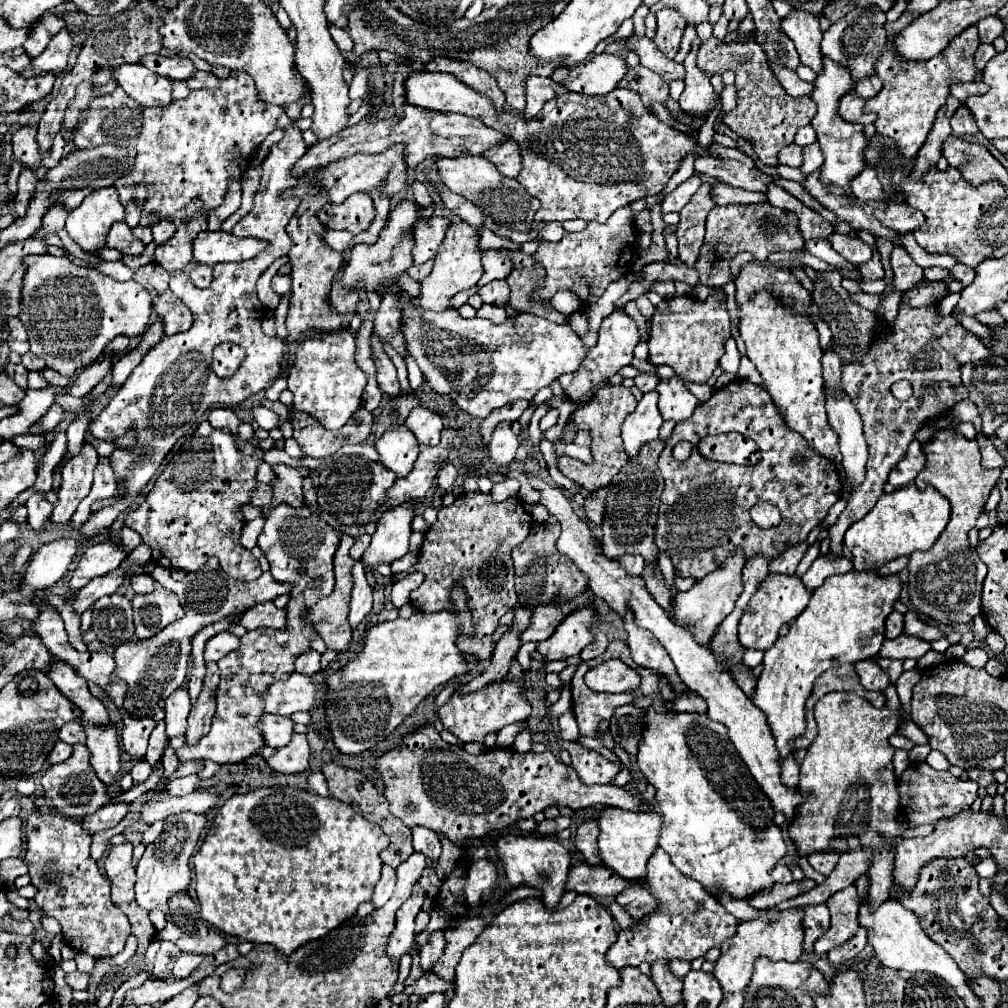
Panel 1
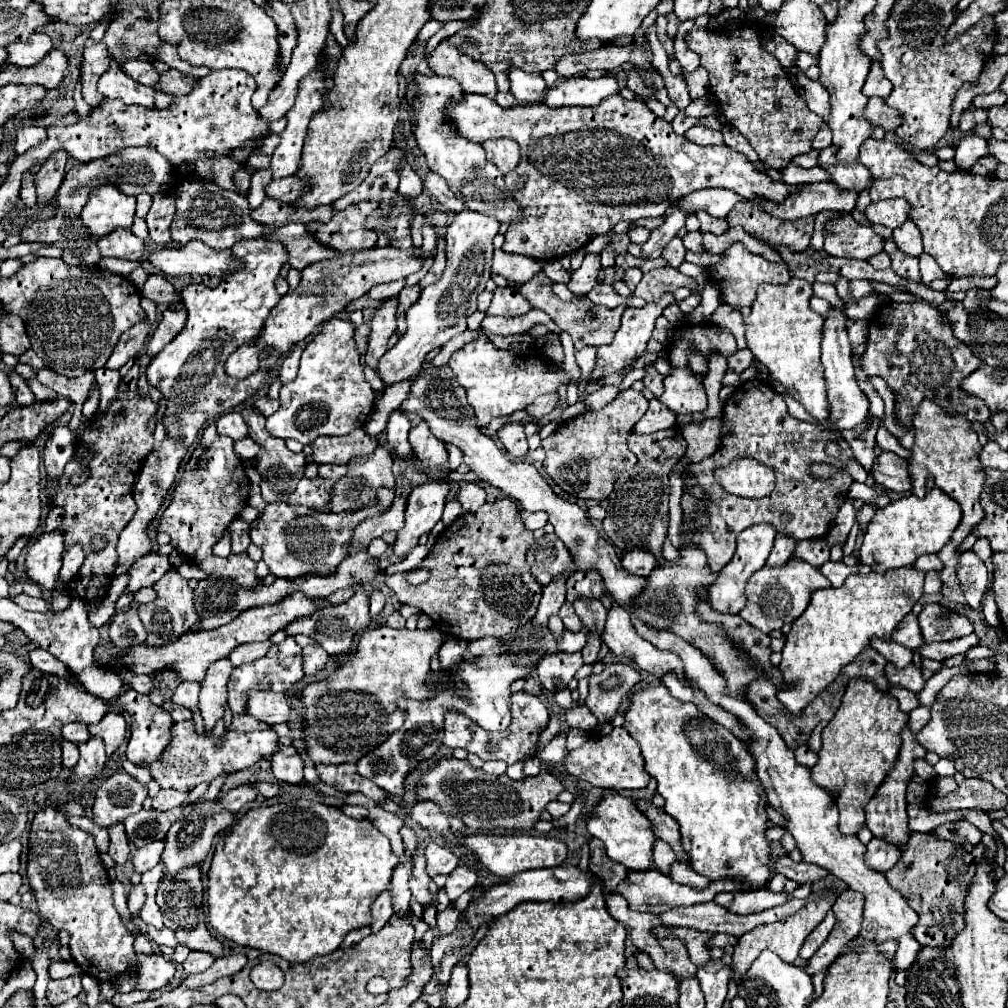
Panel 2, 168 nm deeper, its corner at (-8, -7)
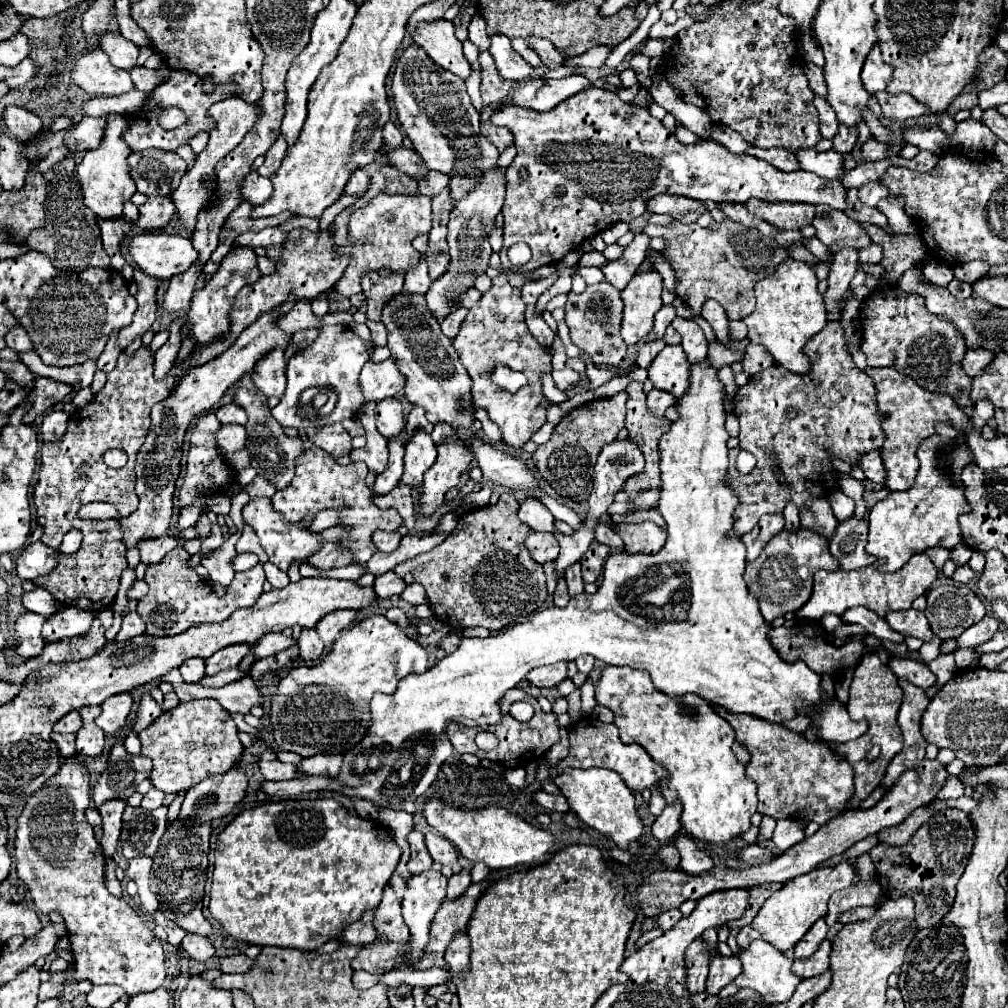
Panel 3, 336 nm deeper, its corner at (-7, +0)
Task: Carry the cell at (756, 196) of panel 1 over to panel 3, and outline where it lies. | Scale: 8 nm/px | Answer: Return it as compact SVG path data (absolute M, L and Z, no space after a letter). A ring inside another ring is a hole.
M668 194L654 196L648 202L648 210L658 214L668 214L680 222L696 222L696 218L708 212L708 208L700 200L692 200L684 196L668 196Z

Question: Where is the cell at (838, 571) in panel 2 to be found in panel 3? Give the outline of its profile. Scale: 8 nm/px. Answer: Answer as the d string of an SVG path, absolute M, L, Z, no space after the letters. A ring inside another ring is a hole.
M850 518L838 524L836 534L830 540L830 552L840 562L842 570L856 570L856 568L870 566L876 562L876 558L866 554L864 550L866 536L868 536L866 520Z

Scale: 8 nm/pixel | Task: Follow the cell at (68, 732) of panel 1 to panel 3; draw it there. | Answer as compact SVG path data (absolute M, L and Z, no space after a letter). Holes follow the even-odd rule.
M74 710L70 714L66 714L62 720L58 720L54 724L54 732L78 732L82 726L82 718L80 714Z

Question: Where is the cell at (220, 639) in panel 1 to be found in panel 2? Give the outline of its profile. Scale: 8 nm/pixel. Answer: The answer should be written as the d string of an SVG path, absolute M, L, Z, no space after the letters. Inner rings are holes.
M271 641L243 645L243 647L237 647L237 651L233 651L233 653L229 655L229 659L231 659L231 663L235 663L235 667L239 667L239 665L243 665L243 663L249 663L249 661L255 661L255 659L265 657L271 645L273 645Z

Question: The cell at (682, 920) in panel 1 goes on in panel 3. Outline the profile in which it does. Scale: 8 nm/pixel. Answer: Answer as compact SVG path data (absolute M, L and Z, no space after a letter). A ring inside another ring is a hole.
M680 804L666 806L652 824L652 836L658 842L668 842L680 830Z

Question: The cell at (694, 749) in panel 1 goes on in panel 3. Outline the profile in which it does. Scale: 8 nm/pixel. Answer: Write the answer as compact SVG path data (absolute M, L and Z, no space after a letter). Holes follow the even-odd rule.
M608 666L604 668L600 682L596 686L596 702L608 706L614 712L614 724L619 728L619 736L624 744L640 744L652 756L652 760L666 768L666 778L660 780L660 788L664 790L662 794L668 804L676 804L680 800L680 822L692 838L696 838L702 844L724 846L740 838L752 826L750 818L758 806L756 782L746 778L744 766L736 760L732 752L732 744L736 740L732 726L724 718L720 718L710 708L710 704L704 704L700 696L688 694L670 698L654 688L648 672Z

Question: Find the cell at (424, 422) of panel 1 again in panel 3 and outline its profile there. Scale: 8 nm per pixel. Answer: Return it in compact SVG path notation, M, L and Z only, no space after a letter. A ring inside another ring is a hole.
M414 430L412 438L406 444L404 454L404 474L402 484L416 486L422 482L422 474L434 464L438 452L432 436L424 430Z

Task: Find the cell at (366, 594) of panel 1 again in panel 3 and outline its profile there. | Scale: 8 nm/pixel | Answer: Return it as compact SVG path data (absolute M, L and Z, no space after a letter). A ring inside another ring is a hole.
M386 572L382 576L376 576L372 588L378 598L390 598L390 596L400 596L404 592L406 584L394 572Z

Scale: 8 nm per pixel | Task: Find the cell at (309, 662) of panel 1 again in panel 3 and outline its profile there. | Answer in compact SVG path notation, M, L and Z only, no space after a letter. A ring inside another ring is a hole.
M302 628L302 634L296 640L296 644L300 648L300 660L302 662L316 662L324 654L324 644L318 638L314 628Z

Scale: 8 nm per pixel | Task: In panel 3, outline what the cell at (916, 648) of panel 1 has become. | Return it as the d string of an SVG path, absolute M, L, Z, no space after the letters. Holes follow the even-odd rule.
M984 616L980 622L970 626L964 634L960 634L956 638L956 644L960 644L960 648L974 648L974 646L990 640L996 634L996 630L998 630L998 618Z

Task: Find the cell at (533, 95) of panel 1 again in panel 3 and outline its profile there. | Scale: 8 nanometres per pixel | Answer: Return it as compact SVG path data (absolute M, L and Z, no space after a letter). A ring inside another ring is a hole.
M490 36L490 54L494 56L496 68L502 74L502 78L512 82L526 82L536 74L536 68L532 68L510 44L506 36Z

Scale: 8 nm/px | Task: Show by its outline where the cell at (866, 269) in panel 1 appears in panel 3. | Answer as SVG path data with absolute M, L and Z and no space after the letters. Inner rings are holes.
M870 244L868 248L860 250L860 262L864 264L878 264L882 260L882 248L878 244Z

